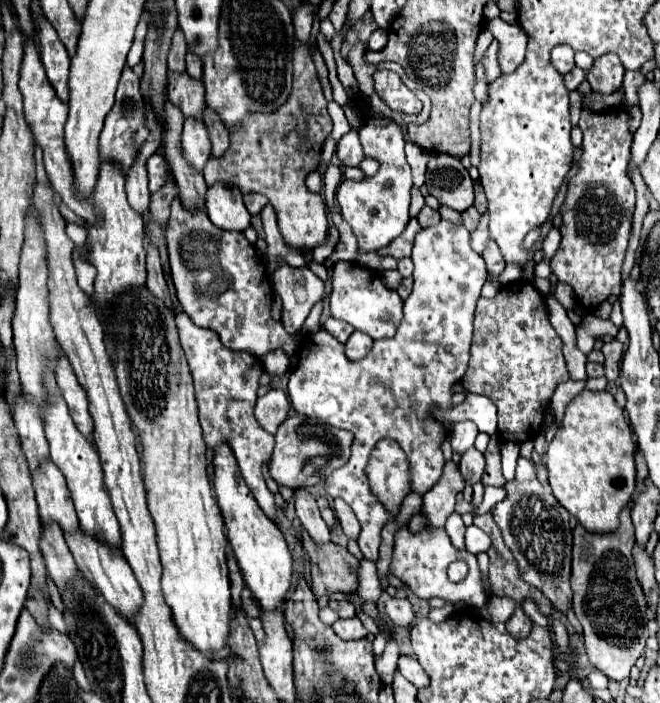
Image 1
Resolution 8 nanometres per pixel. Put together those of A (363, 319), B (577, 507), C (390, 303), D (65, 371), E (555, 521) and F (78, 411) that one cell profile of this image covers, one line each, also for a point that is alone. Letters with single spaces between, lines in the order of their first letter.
A C
B
D F
E

